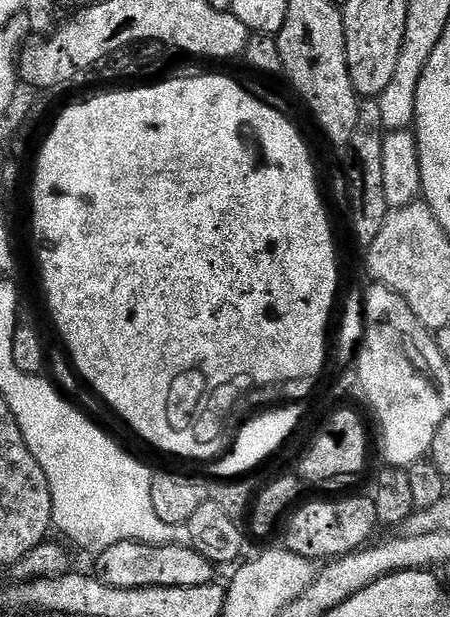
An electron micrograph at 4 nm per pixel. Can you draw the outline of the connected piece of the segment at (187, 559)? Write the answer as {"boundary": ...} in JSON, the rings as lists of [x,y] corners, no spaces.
{"boundary":[[[120,542],[96,555],[95,577],[111,588],[151,588],[152,586],[174,586],[175,588],[199,588],[199,584],[214,581],[215,564],[207,560],[192,545],[156,546],[153,542]]]}

